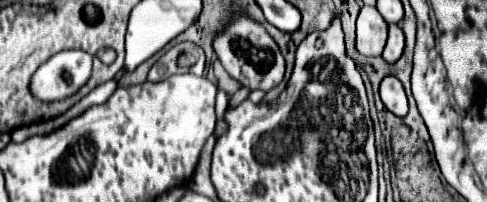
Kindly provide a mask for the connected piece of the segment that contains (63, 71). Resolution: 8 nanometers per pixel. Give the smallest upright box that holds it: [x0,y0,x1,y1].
[31,50,91,100]

